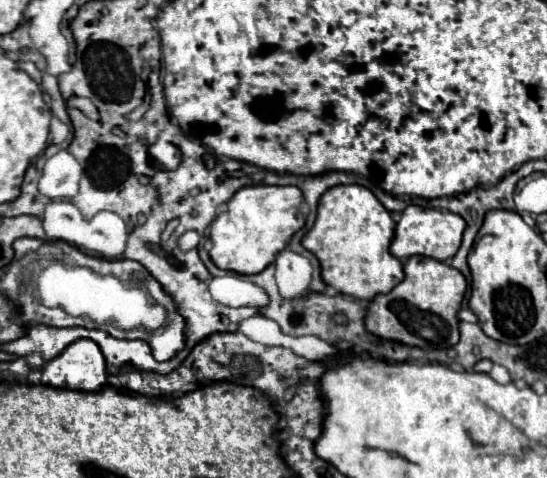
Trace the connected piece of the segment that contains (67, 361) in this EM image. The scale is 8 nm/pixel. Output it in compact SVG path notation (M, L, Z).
M88 338L68 344L60 356L42 366L40 374L42 384L80 392L98 392L108 380L106 360L100 348Z

